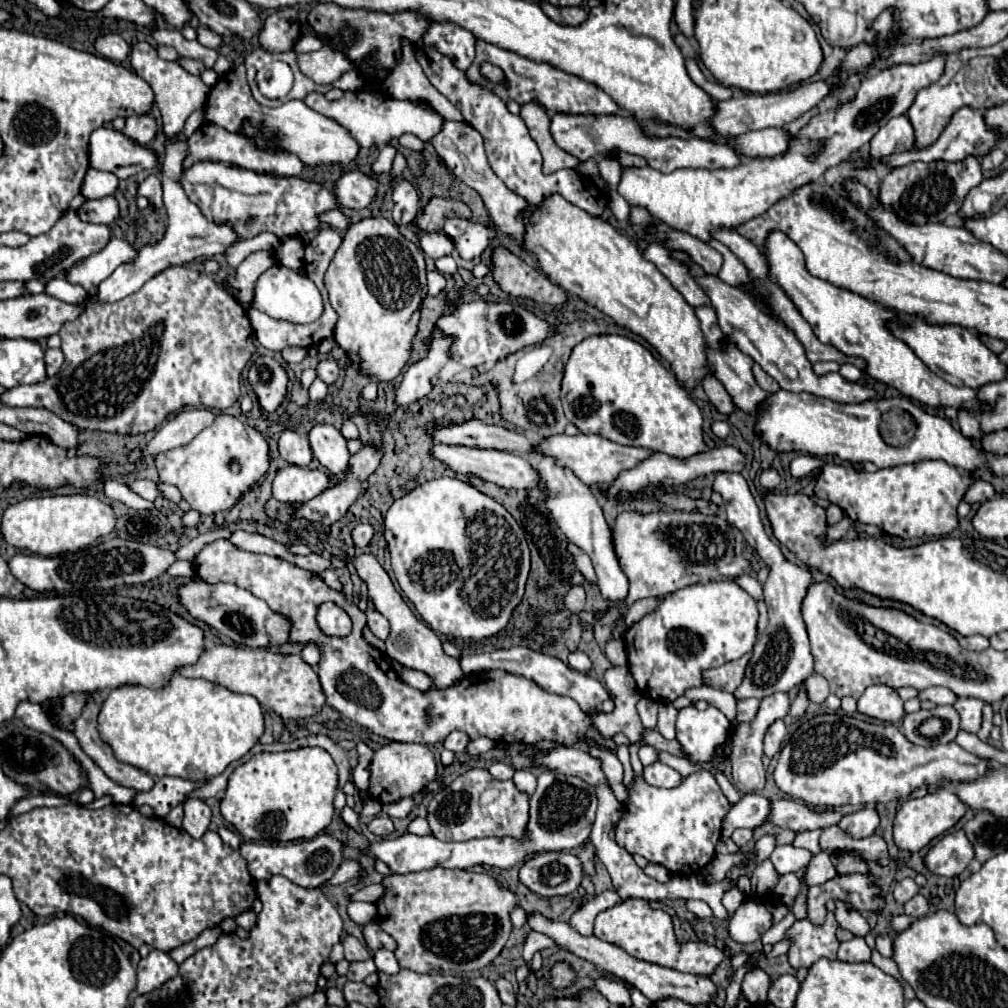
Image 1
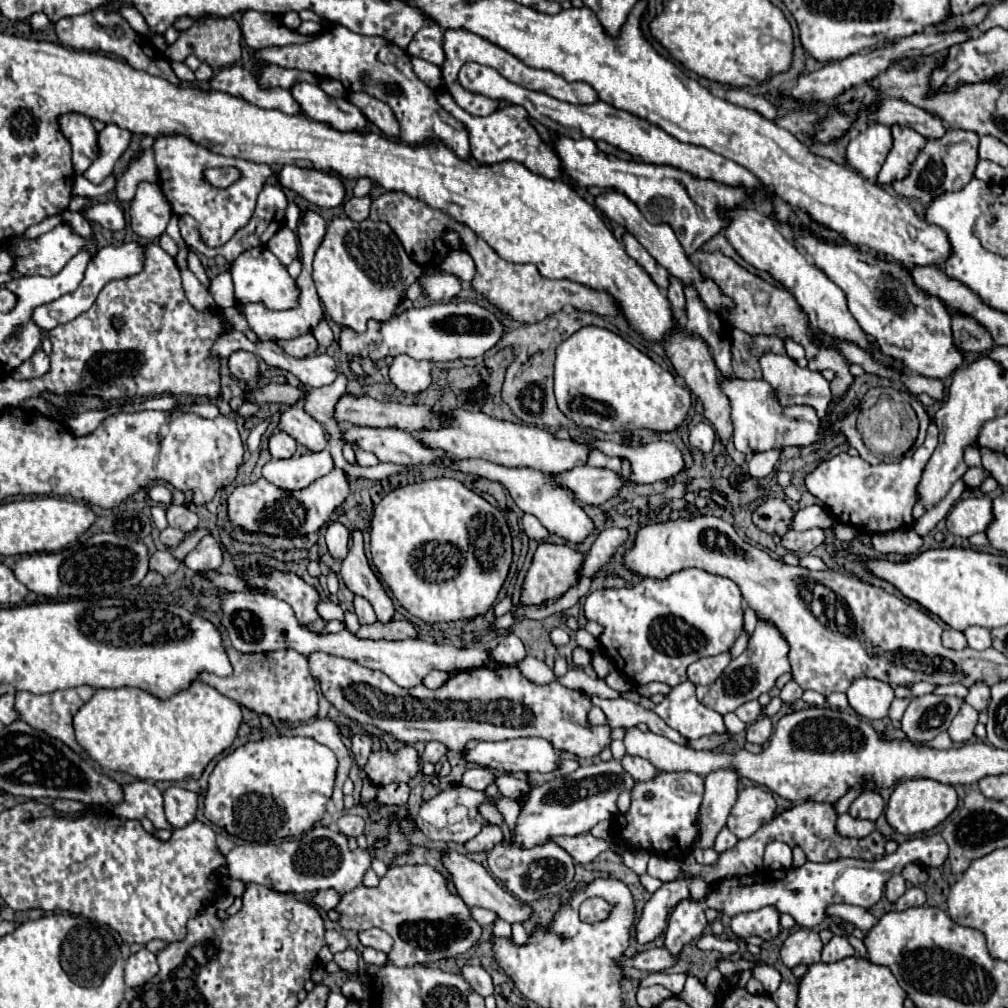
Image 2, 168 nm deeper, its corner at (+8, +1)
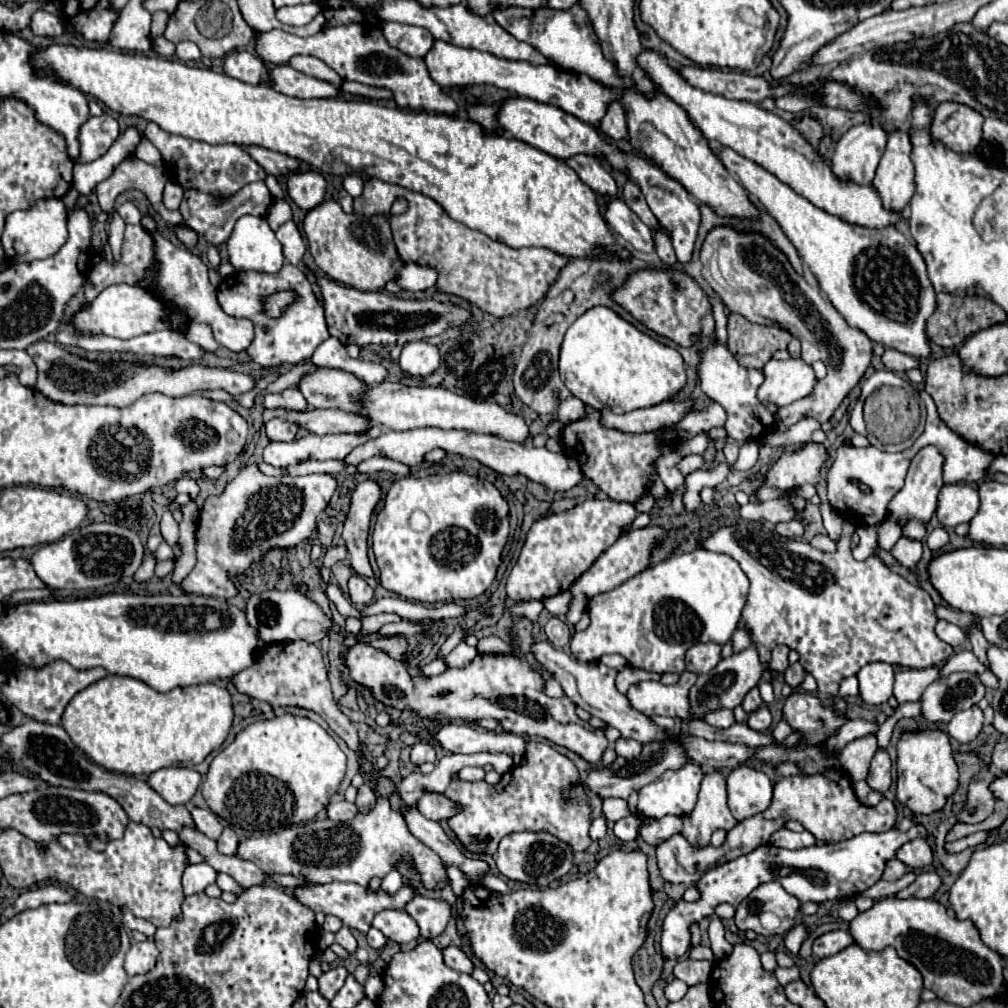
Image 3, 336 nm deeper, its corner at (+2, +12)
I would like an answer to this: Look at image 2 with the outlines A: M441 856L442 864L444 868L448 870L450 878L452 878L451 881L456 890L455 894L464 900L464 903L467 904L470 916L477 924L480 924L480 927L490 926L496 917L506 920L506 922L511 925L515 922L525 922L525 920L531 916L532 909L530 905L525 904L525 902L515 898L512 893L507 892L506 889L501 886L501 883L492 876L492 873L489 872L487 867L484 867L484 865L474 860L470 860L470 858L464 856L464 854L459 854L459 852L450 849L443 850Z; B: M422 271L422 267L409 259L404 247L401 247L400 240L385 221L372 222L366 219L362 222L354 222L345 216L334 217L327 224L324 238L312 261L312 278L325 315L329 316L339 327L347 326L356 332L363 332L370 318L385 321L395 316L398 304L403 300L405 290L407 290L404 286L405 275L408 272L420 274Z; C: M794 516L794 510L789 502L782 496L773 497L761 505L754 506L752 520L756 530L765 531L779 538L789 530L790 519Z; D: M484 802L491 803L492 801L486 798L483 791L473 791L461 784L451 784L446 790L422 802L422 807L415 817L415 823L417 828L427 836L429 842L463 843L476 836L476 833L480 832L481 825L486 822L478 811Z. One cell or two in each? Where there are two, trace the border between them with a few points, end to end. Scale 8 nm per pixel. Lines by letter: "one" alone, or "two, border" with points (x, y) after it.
A: two, border (468, 907), (478, 906), (487, 908), (497, 916)
B: one
C: one
D: one

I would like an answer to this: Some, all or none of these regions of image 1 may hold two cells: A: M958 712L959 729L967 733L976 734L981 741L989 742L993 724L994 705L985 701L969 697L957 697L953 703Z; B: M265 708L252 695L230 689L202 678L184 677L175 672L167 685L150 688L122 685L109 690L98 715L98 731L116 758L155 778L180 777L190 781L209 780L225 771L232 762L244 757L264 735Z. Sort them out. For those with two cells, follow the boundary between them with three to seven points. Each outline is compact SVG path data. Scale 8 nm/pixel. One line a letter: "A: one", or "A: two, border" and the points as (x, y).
A: two, border (985, 704), (982, 719), (977, 733)
B: one

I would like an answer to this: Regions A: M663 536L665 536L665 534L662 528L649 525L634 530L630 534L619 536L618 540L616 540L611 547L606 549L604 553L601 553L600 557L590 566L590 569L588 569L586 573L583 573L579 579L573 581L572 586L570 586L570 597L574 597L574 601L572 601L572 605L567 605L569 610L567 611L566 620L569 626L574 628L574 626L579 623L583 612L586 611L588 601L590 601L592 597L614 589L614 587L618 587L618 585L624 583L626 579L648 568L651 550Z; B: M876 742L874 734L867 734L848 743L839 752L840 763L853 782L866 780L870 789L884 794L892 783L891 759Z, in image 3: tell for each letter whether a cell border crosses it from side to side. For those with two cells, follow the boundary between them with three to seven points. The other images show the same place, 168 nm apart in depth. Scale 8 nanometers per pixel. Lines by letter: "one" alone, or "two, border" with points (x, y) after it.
A: one
B: two, border (878, 747), (869, 762), (868, 772), (865, 776), (866, 779)

